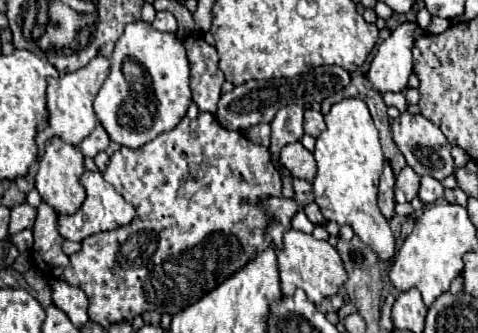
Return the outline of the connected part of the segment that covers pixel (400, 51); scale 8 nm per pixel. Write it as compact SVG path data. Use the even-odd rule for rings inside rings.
M400 24L380 46L368 68L368 82L380 94L402 92L412 74L412 44L422 36L418 24Z

